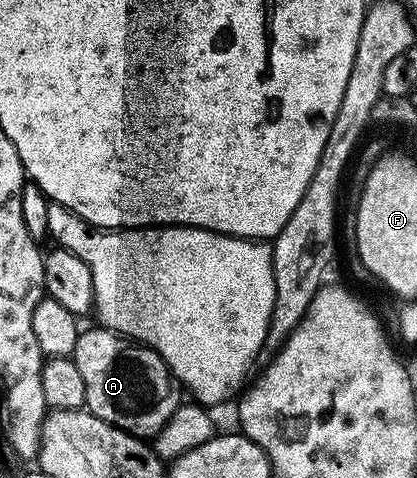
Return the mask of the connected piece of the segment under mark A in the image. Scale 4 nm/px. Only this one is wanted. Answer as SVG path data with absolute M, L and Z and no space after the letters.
M95 328L81 329L70 355L78 368L84 385L84 406L98 420L106 420L119 430L135 434L141 440L151 440L160 432L178 405L177 383L166 368L161 374L156 371L157 363L148 359L149 347L137 344L114 330Z

